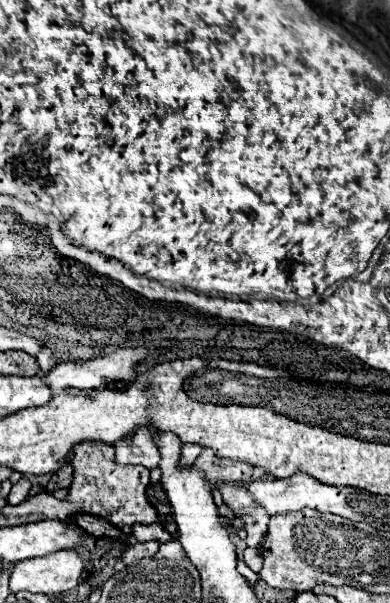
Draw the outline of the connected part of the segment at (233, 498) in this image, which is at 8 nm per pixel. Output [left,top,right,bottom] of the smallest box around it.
[220,485,270,547]

